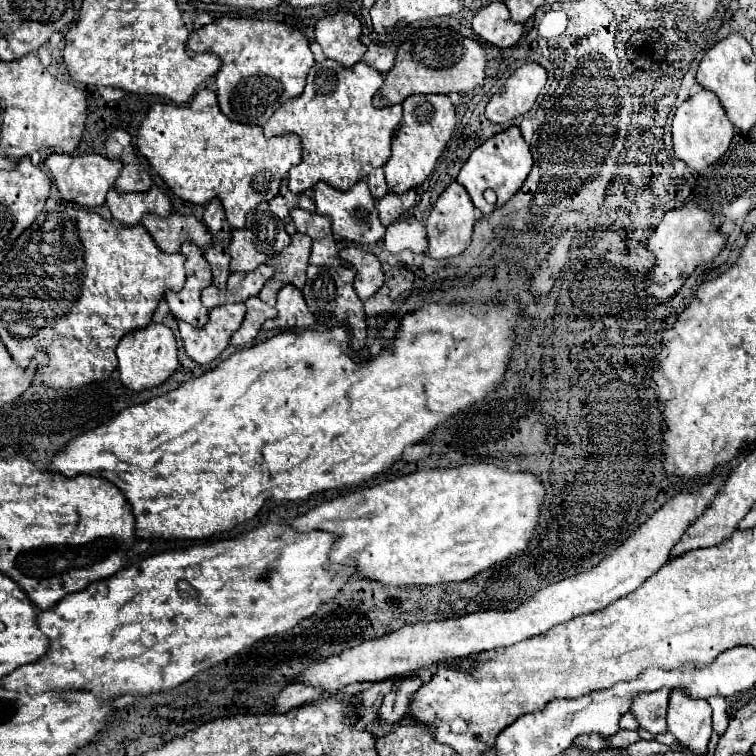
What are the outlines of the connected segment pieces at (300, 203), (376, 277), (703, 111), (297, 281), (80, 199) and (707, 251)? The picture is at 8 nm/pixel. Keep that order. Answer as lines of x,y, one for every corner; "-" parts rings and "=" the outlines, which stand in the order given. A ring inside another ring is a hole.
287,180
281,182
281,192
269,202
269,208
271,212
283,222
291,222
291,208
303,208
303,210
315,210
315,202
311,198
307,198
305,194
293,194
289,188
287,188
=
355,246
341,250
341,256
349,264
353,264
353,268
357,270
357,276
355,276
357,296
361,300
367,300
369,296
373,296
385,280
383,268
381,268
381,262
377,260
377,256
373,256
371,252
365,252
361,248
355,248
=
701,88
697,94
689,96
681,108
677,108
673,118
673,150
679,160
683,160
693,170
703,170
721,158
733,140
733,124
729,122
717,94
=
295,234
291,238
289,248
283,248
269,264
275,266
273,278
265,282
265,288
261,288
259,298
275,306
275,296
285,284
293,284
297,288
303,288
307,282
307,266
309,266
309,252
311,252
311,240
305,234
=
51,154
45,160
45,166
49,168
49,172
57,184
61,198
75,202
79,206
87,206
87,208
101,206
105,202
109,186
115,184
115,180
123,168
123,164
119,160
109,160
105,156
99,156
99,154
81,154
81,156
=
687,202
683,208
669,210
655,228
655,234
649,238
647,244
647,248
657,258
653,270
649,272
651,276
651,286
647,286
649,296
655,296
657,300
671,298
699,264
711,262
721,252
725,240
727,240
725,234
717,226
713,226
713,214
703,206

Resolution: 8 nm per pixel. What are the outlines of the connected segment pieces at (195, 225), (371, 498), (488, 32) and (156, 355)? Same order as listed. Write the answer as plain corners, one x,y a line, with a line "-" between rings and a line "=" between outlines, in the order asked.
145,214
141,224
149,230
149,234
163,252
179,252
181,244
187,240
195,242
199,248
207,248
211,244
209,228
205,228
203,222
193,214
=
475,462
455,468
419,470
373,488
339,496
293,518
291,526
299,532
327,530
337,534
339,542
331,552
331,562
343,566
355,564
365,578
383,584
411,586
463,582
529,546
529,540
537,536
543,500
545,486
533,472
511,472
495,464
=
503,2
483,6
473,18
473,30
481,36
481,40
499,48
517,44
523,34
523,26
509,18
509,10
=
151,322
141,330
129,332
117,346
117,360
121,382
131,390
147,390
165,382
179,366
177,360
177,338
173,330
165,324

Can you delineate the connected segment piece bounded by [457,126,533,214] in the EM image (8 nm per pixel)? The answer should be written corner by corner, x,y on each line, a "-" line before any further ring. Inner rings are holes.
511,126
509,130
505,132
499,132
495,136
491,136
485,144
481,144
479,148
475,148
469,156
469,160
463,164
459,176
457,176
457,182
461,186
465,186
465,190
469,192
473,204
483,212
483,214
489,214
493,212
497,206
505,204
519,188
521,184
525,182
525,178
529,176
531,172
531,166
533,166
533,156
531,156
531,150
527,146
527,142
523,140
521,132
517,126
-
487,188
493,188
497,192
497,204
489,204
485,198
483,198
483,192

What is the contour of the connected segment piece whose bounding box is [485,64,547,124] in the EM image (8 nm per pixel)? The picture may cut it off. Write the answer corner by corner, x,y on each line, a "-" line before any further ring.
525,64
517,68
503,88
493,94
485,108
485,116
495,122
503,124
509,122
525,112
529,112
547,82
547,70
539,64

